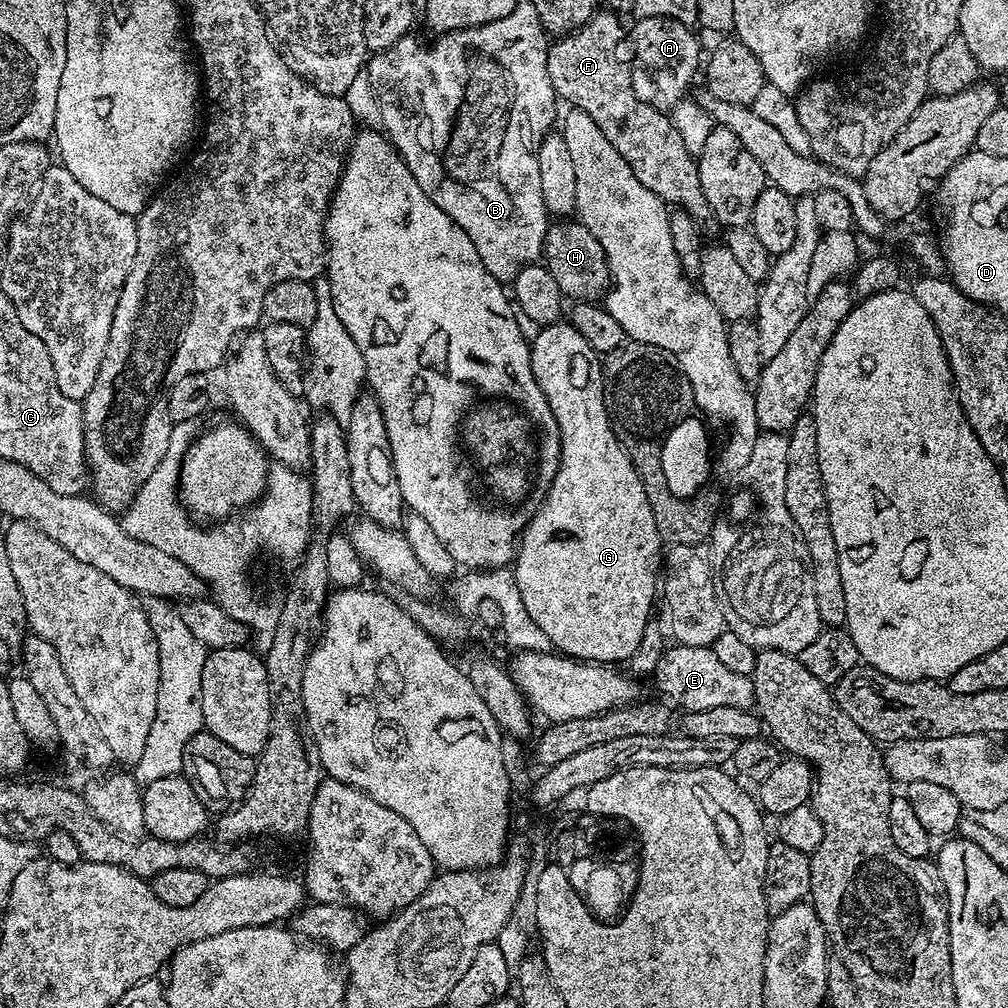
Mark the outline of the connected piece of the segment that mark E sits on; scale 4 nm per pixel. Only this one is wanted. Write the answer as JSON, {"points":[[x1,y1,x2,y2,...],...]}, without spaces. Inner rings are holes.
{"points":[[676,644,665,647,654,673,656,688,665,701,674,703,684,712,714,710,714,706,734,706,751,709,756,703,751,676,734,674,734,670,722,666,711,648]]}

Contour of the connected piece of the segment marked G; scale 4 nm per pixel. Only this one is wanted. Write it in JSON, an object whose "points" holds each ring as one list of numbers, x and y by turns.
{"points":[[557,322,545,324,537,331,536,336,530,341,530,366,534,370,534,378,538,386,542,388,542,394,558,422,560,431,560,465,554,474,554,482,548,488,544,500,541,502,536,513,528,520,523,532,518,537,516,551,514,553,514,575,518,582,518,594,522,594,522,603,526,605,526,614,534,618,538,630,547,638,549,645,557,653,571,656,574,660,582,660,594,664,619,665,638,650,638,642,642,642,642,630,646,630,649,620,653,619,652,599,658,596,657,573,662,568,662,541,658,534,658,526,654,522,654,510,650,510,650,498,646,498,646,490,642,486,639,474,634,470,630,458,622,450,622,446,616,441,614,430,608,421,606,406,604,405,604,374,602,360,598,353,592,349,574,330,571,322]]}

